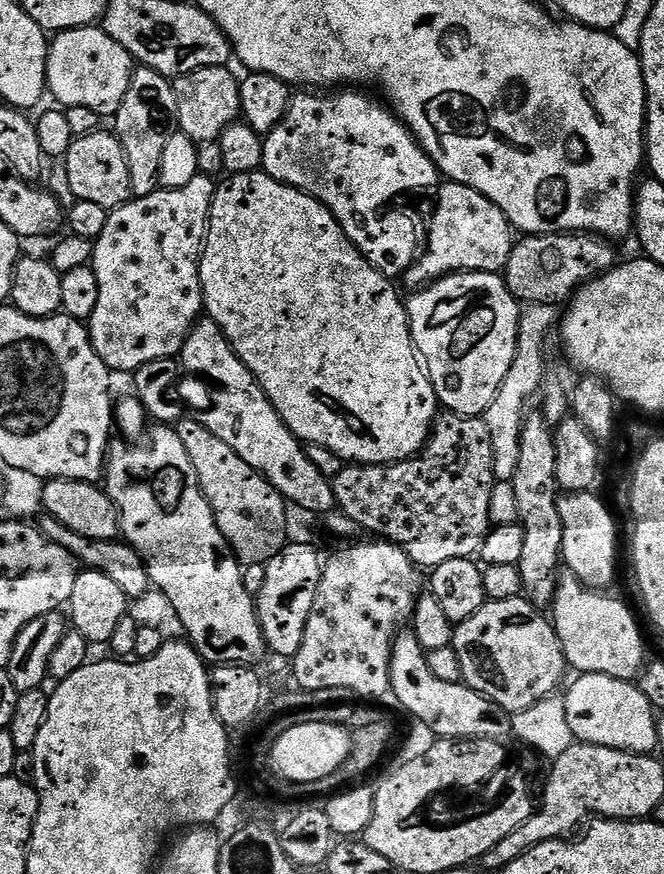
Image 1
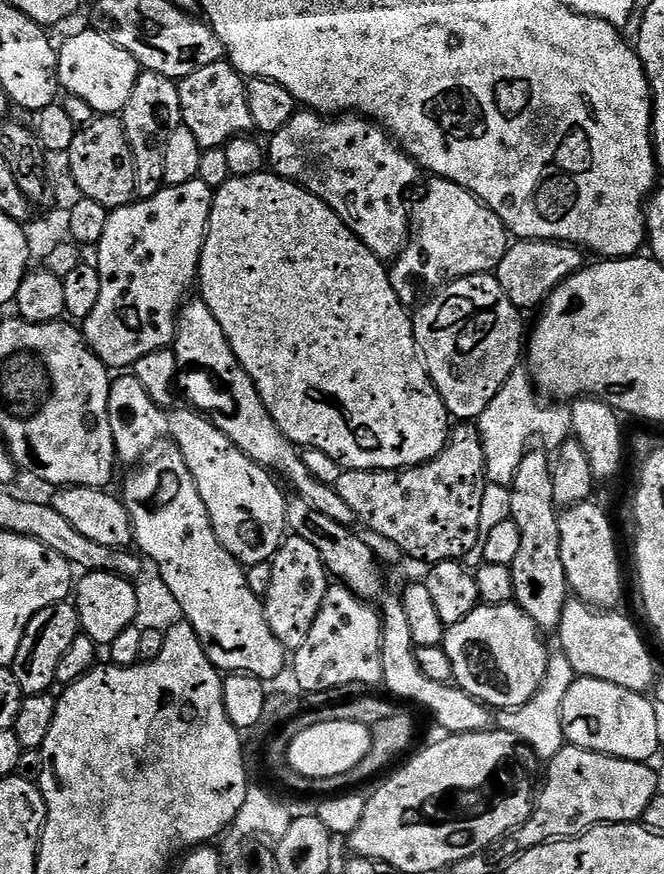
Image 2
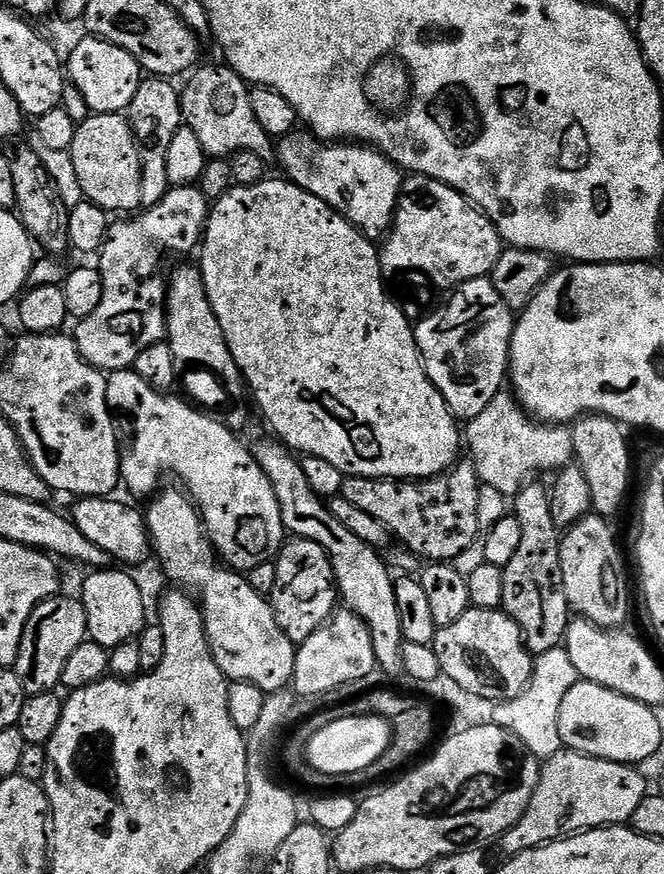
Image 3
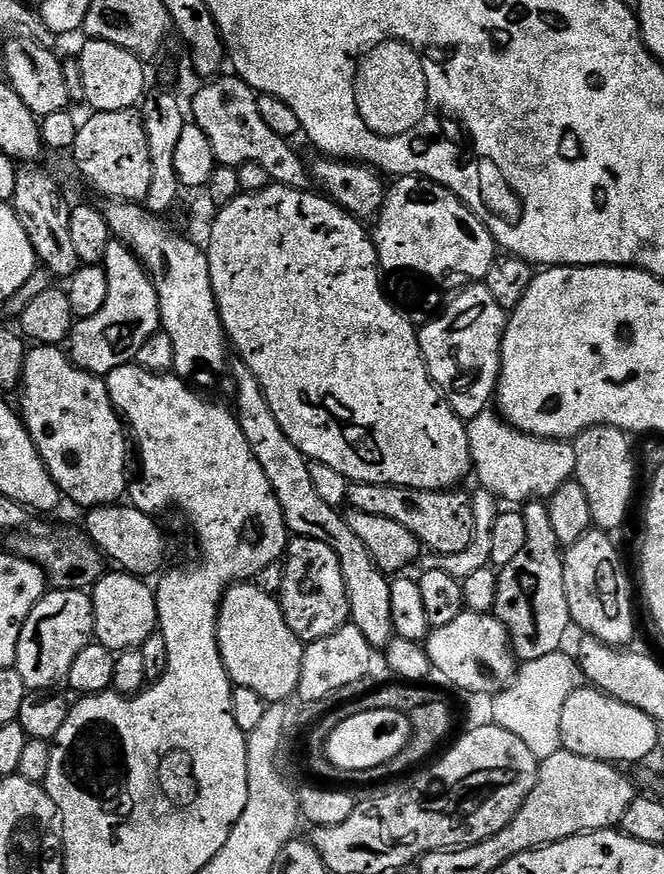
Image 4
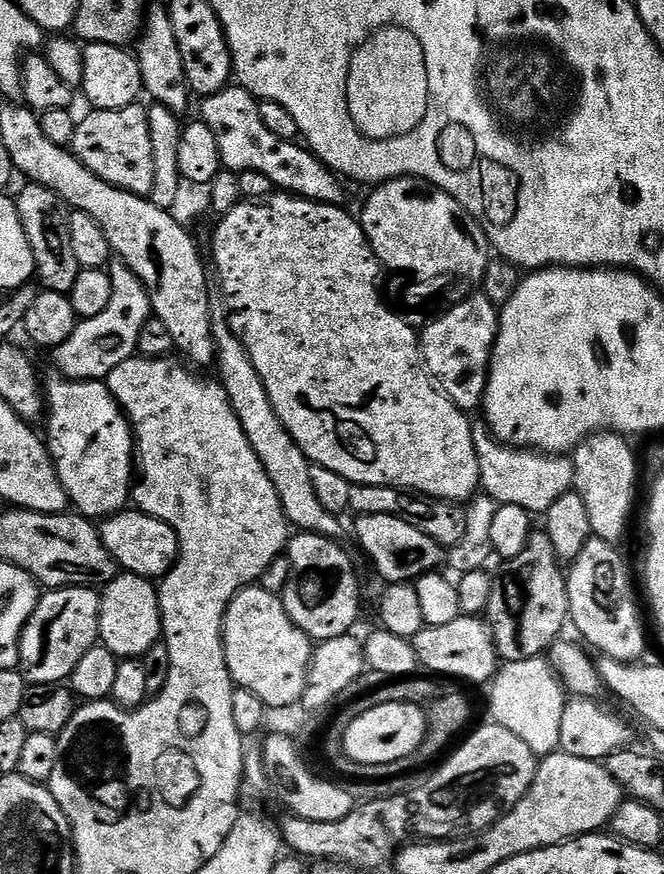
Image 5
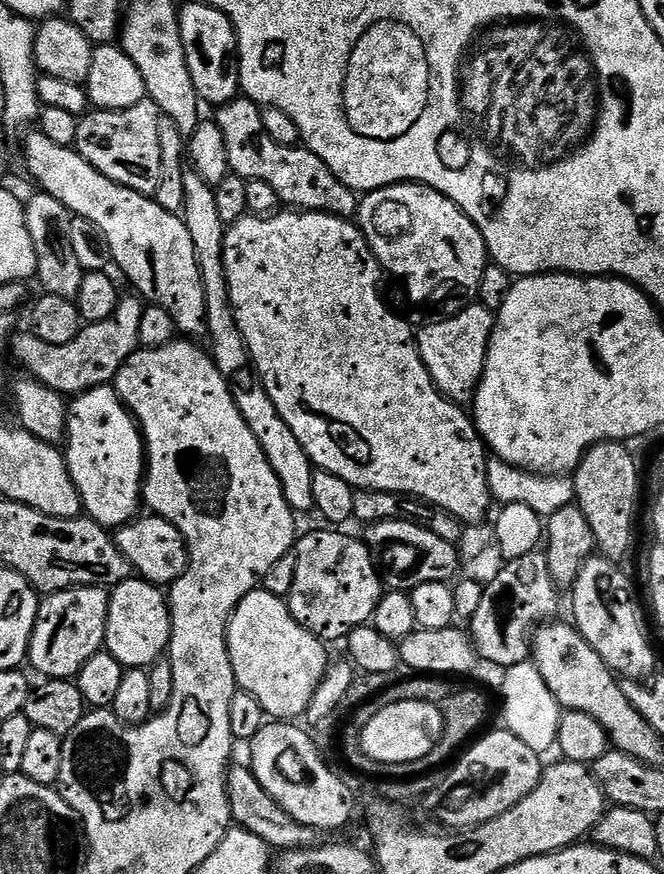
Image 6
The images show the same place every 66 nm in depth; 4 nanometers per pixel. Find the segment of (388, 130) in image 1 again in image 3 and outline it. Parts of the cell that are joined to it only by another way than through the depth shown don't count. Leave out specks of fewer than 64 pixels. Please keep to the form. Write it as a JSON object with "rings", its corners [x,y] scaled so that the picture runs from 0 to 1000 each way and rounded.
{"rings":[[[447,149],[420,157],[413,178],[428,191],[426,200],[455,217],[485,227],[515,245],[547,270],[566,277],[590,260],[596,233],[605,223],[605,193],[560,167],[535,162],[482,160],[462,149]]]}

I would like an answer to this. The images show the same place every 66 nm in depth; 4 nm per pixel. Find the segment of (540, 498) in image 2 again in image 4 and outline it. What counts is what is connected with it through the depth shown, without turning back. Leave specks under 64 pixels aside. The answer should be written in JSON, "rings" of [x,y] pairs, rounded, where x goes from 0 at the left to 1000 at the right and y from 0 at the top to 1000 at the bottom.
{"rings":[[[797,574],[788,578],[792,597],[792,620],[774,643],[750,654],[750,684],[744,704],[765,723],[765,733],[783,757],[831,753],[849,737],[855,719],[863,717],[858,693],[852,689],[849,638],[846,625],[834,611],[824,576]]]}

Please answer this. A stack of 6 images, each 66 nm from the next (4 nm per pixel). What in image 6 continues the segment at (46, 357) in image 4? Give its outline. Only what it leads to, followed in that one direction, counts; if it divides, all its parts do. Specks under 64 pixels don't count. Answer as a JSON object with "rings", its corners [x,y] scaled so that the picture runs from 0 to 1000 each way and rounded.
{"rings":[[[152,442],[139,444],[134,449],[122,449],[101,463],[101,491],[99,491],[99,509],[95,514],[96,526],[102,530],[102,541],[111,551],[111,556],[120,566],[120,574],[125,585],[130,587],[131,594],[140,595],[145,600],[152,600],[155,604],[173,606],[182,604],[184,601],[193,600],[206,594],[208,587],[214,581],[214,555],[220,548],[220,509],[214,502],[214,495],[208,489],[206,482],[197,471],[193,470],[188,461],[169,442]]]}

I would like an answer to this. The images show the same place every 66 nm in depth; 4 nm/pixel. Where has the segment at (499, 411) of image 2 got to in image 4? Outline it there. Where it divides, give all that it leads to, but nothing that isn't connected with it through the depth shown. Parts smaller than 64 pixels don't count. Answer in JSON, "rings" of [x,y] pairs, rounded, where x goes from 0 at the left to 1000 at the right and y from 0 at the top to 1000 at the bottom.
{"rings":[[[736,469],[703,482],[714,549],[741,568],[788,579],[813,574],[834,565],[840,556],[867,543],[867,510],[854,503],[824,503],[794,499],[764,484],[752,470]]]}

